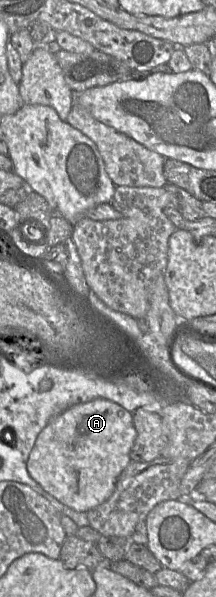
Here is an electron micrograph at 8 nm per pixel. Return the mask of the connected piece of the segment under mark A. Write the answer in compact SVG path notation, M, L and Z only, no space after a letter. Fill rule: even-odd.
M102 398L79 403L52 418L39 433L27 460L27 471L31 478L60 503L77 512L87 513L113 494L118 477L131 462L130 451L136 437L133 413L122 406Z

